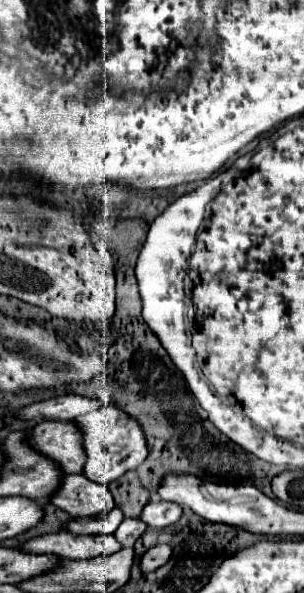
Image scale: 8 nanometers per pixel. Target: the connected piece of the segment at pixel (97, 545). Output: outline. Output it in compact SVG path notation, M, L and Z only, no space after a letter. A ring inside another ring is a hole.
M59 531L29 539L19 549L33 555L57 555L59 559L91 559L113 555L121 549L121 545L113 535L73 535Z

